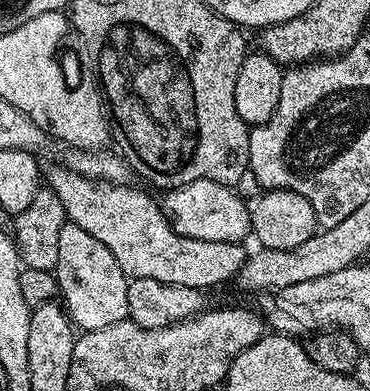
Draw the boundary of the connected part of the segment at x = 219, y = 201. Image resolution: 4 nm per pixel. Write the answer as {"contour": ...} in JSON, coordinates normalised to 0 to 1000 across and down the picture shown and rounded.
{"contour":[[[535,460],[495,471],[484,481],[465,481],[438,504],[435,529],[451,547],[465,583],[511,609],[532,609],[543,619],[630,619],[632,624],[665,616],[665,604],[681,601],[673,529],[651,504],[635,494],[632,478],[611,471],[589,471],[573,460]]]}

